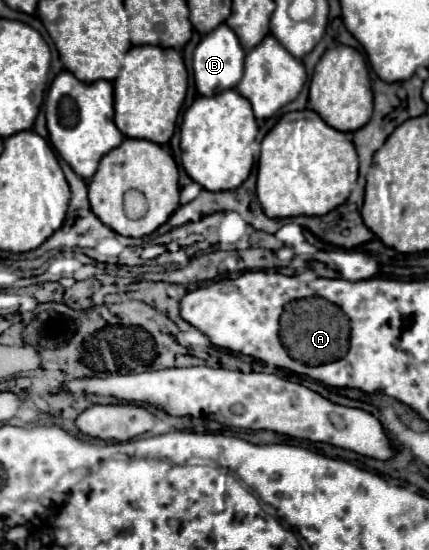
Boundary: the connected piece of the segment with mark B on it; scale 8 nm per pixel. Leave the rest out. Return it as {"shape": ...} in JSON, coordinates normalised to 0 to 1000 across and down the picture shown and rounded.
{"shape":[[[531,45],[503,49],[494,60],[476,64],[452,93],[452,147],[466,173],[503,173],[513,165],[527,165],[531,158],[550,158],[559,147],[564,125],[569,125],[569,89],[559,85],[559,75],[550,71],[550,60]]]}

